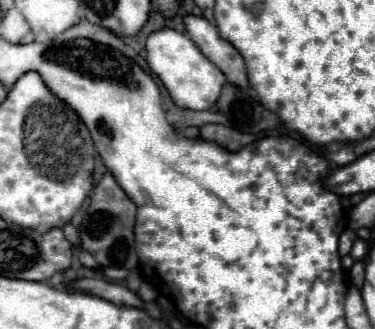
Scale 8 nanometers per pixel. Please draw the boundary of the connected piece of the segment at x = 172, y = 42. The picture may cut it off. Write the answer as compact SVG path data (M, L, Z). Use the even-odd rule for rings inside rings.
M175 29L155 31L147 37L145 49L149 69L161 79L161 83L165 85L177 107L203 111L215 105L221 87L225 83L225 75L199 51L199 47L185 33L179 33Z

